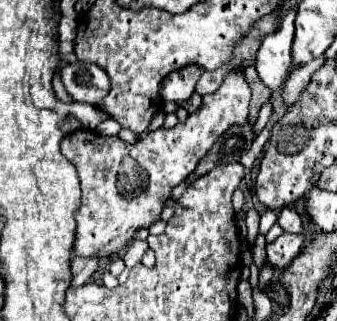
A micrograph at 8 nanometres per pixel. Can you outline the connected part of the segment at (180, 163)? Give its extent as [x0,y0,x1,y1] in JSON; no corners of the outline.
[62,70,250,258]

